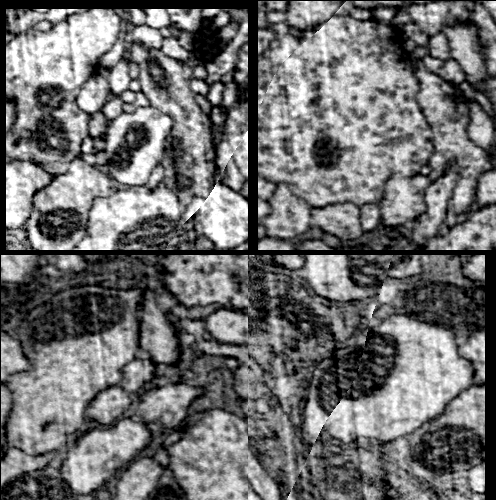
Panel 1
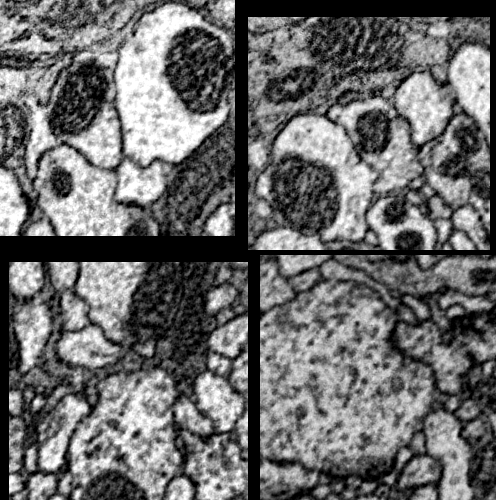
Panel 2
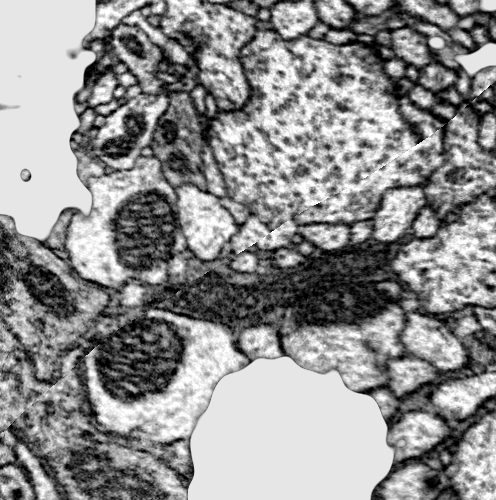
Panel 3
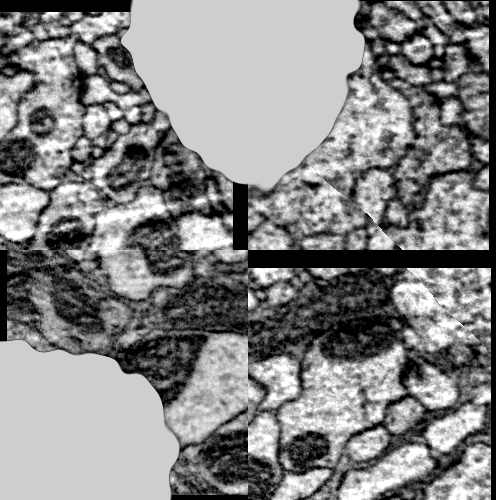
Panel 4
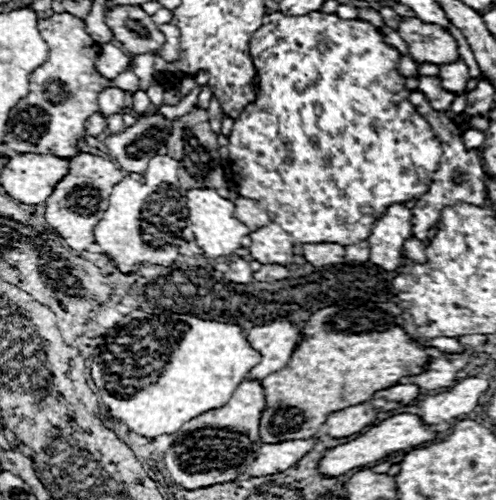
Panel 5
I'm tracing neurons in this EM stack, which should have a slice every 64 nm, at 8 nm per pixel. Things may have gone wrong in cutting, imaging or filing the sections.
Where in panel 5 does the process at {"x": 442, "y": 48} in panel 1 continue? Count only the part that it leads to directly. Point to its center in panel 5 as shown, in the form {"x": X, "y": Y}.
{"x": 455, "y": 77}

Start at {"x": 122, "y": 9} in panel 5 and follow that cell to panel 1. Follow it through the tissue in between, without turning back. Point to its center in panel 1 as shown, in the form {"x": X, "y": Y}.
{"x": 190, "y": 161}

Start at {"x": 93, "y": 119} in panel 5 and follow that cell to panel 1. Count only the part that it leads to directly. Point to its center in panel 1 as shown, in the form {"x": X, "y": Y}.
{"x": 99, "y": 124}

